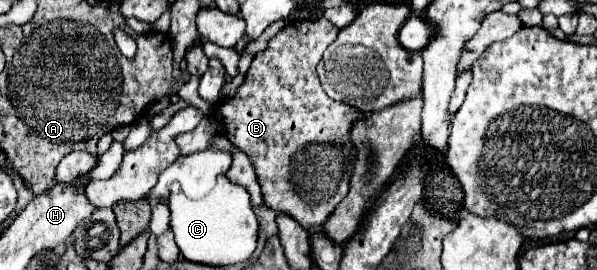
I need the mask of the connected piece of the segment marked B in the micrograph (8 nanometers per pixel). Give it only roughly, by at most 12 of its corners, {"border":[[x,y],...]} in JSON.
{"border":[[289,23],[217,125],[265,205],[321,227],[347,195],[363,113],[315,71],[339,29]]}

